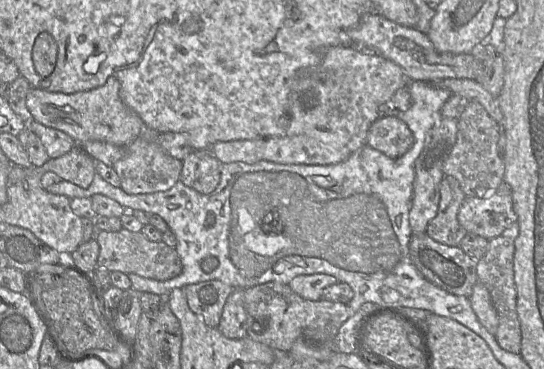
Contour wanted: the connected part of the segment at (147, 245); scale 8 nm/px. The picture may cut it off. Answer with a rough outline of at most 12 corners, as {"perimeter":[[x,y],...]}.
{"perimeter":[[125,228],[100,231],[97,267],[154,280],[182,271],[176,249]]}

